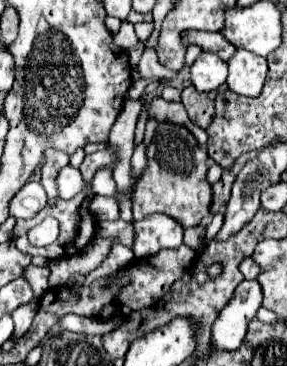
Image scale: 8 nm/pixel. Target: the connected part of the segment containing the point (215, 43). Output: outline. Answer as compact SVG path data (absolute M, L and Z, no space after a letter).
M186 31L186 33L182 33L182 41L184 41L184 45L198 45L198 47L202 47L202 51L216 53L222 61L228 61L236 53L236 47L230 45L230 41L226 41L222 37L222 33Z

